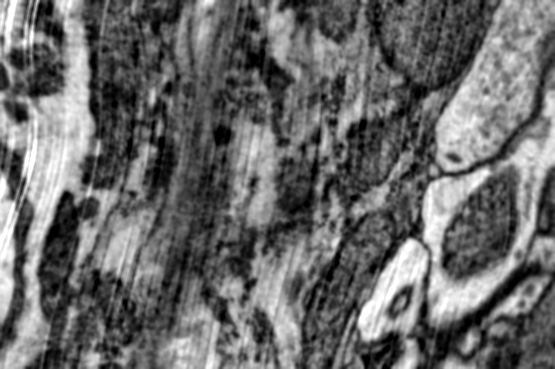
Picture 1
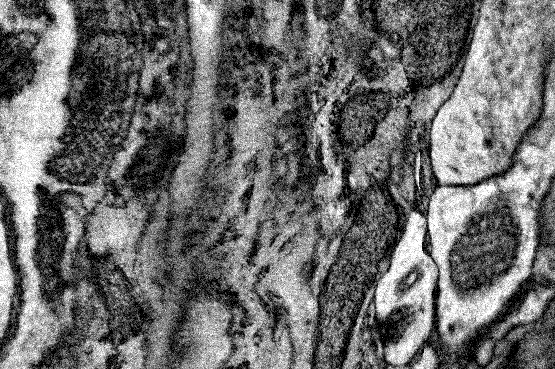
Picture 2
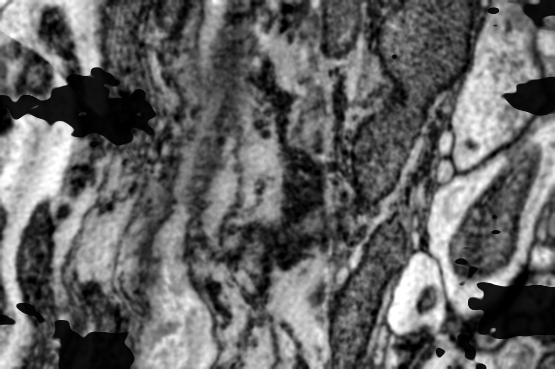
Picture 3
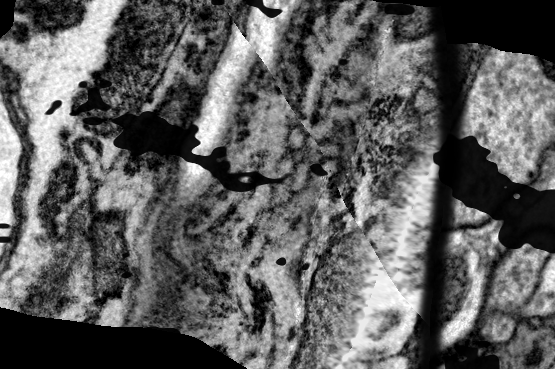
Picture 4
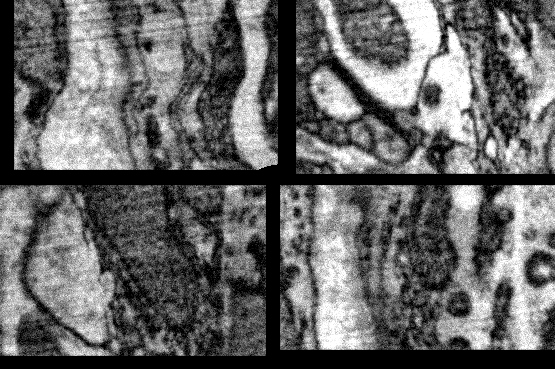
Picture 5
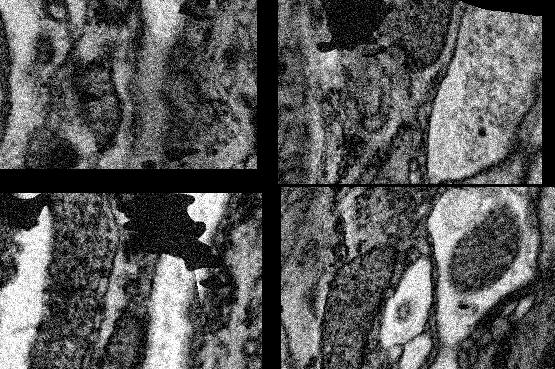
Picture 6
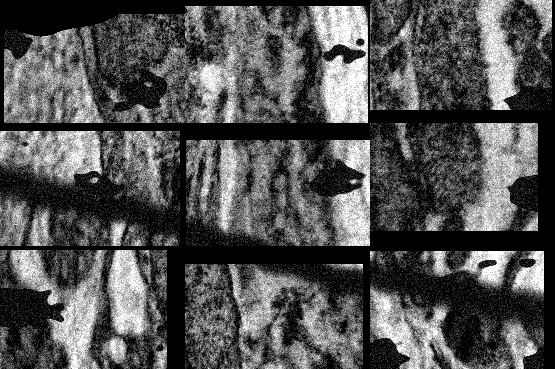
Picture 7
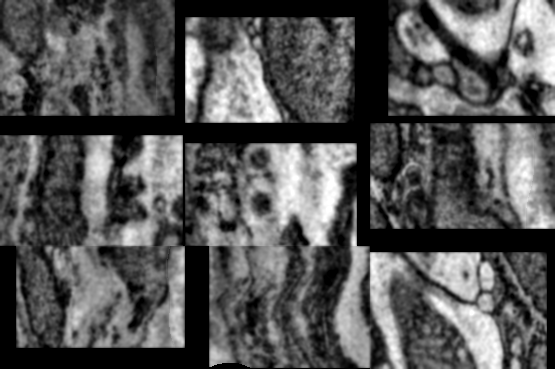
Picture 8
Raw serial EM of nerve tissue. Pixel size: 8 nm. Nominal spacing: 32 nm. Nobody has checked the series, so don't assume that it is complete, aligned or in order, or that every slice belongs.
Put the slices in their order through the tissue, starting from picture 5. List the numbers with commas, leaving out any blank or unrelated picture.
5, 8, 3, 1, 2, 4, 6, 7

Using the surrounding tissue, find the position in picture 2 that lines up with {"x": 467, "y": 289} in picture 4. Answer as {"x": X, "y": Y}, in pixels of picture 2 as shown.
{"x": 516, "y": 239}

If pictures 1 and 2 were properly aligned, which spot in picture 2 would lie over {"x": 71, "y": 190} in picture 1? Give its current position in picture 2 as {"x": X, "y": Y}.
{"x": 47, "y": 184}

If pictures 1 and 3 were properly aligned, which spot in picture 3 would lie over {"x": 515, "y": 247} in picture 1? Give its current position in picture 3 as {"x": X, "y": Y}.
{"x": 515, "y": 257}

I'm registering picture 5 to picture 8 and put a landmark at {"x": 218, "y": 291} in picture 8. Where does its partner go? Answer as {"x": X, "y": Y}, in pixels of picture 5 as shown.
{"x": 113, "y": 92}

